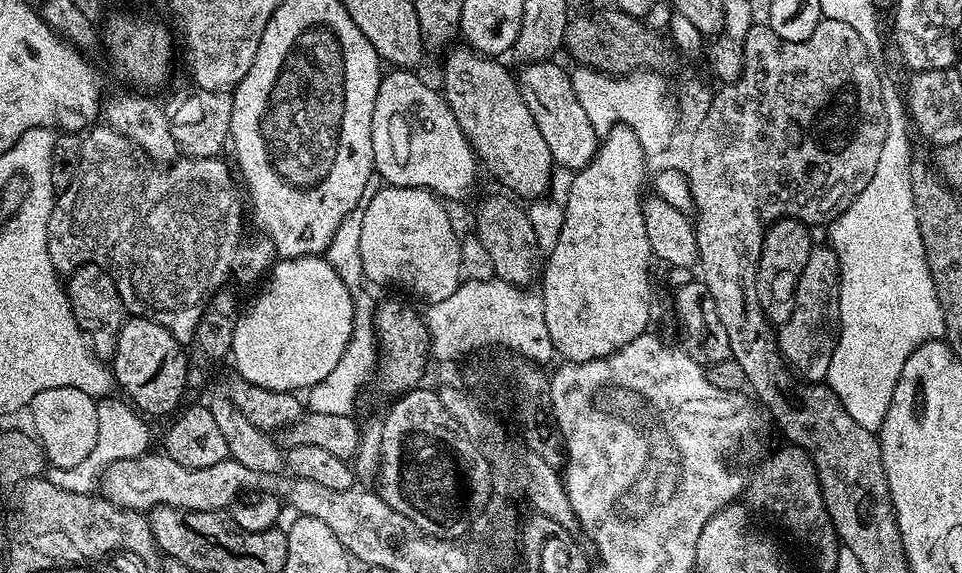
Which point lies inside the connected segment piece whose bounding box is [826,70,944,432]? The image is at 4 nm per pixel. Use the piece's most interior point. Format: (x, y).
(889, 306)

